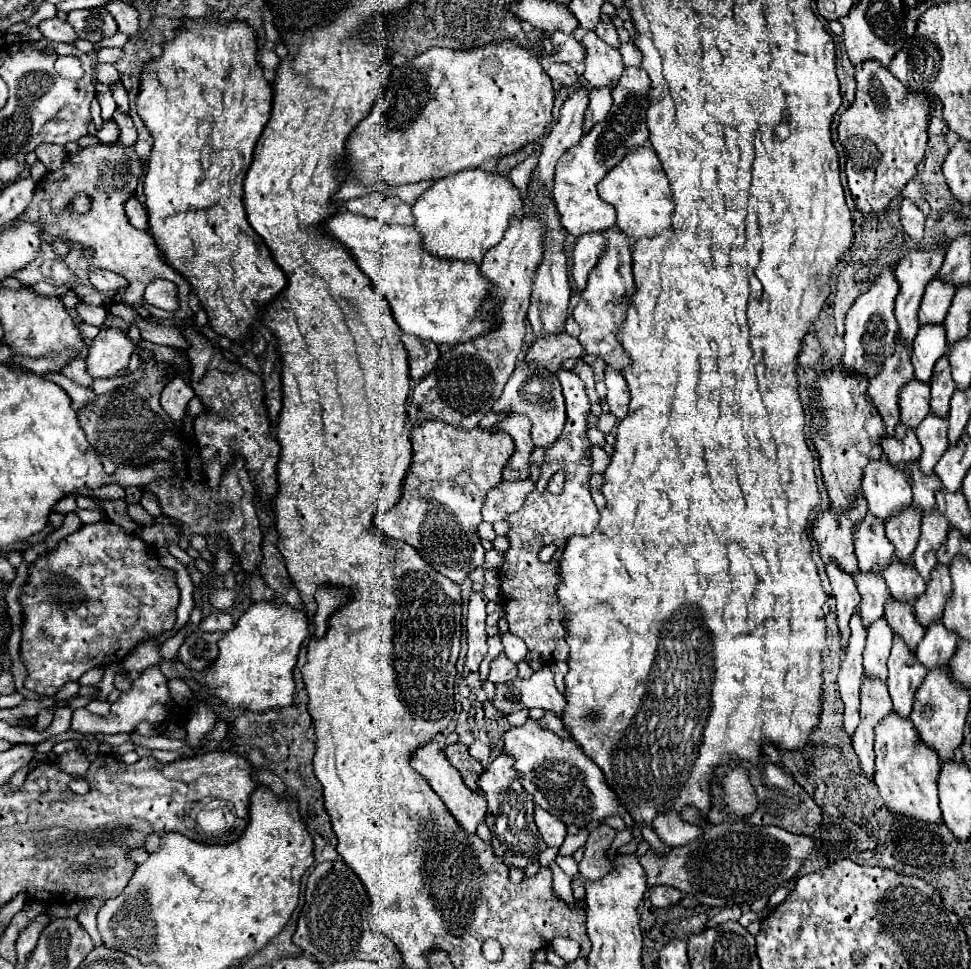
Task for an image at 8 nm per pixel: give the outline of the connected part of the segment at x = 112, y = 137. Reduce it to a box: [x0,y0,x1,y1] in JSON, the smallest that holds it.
[97,120,119,144]

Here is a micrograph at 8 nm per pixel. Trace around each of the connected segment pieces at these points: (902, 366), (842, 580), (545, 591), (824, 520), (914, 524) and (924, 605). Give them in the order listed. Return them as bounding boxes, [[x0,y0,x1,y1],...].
[[867,336,913,434],[827,562,861,648],[499,370,599,662],[813,494,867,574],[885,504,921,562],[915,564,951,626]]

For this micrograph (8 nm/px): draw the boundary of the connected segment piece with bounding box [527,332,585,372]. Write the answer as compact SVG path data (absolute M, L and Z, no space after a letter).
M561 332L561 334L537 338L527 352L527 360L537 360L545 368L555 372L559 370L565 358L581 358L583 354L585 354L585 348L581 346L581 342L569 336L567 332Z

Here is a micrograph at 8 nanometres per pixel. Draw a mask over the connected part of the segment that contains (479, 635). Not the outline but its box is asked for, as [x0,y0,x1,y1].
[467,592,487,672]

